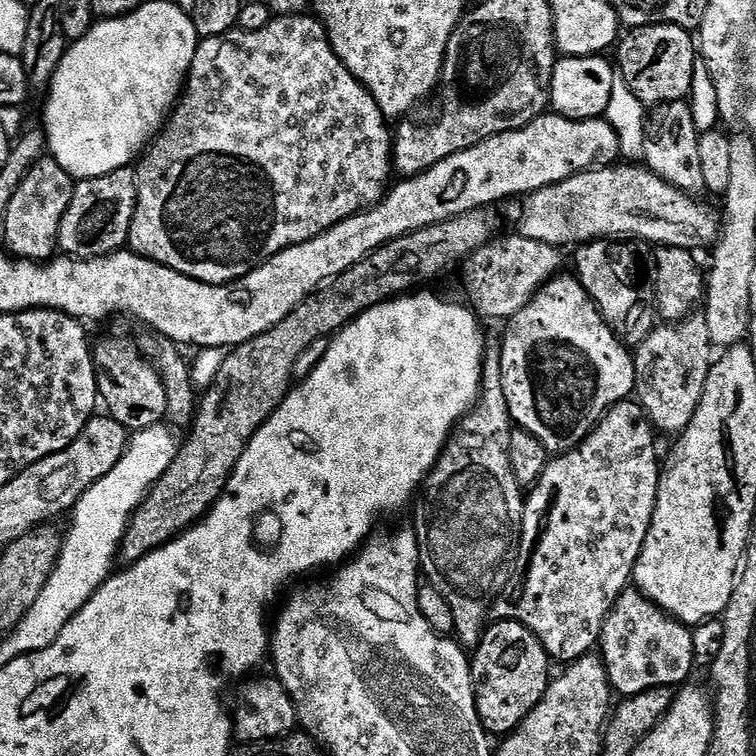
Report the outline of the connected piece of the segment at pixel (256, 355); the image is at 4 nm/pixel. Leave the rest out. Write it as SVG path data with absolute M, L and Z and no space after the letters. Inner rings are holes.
M495 207L475 208L466 214L458 214L458 218L450 218L441 224L426 226L422 230L414 230L402 238L394 238L383 244L378 250L371 252L362 262L358 262L350 270L338 274L330 283L324 285L313 296L307 296L293 312L278 326L274 326L266 334L254 338L245 344L237 344L225 355L222 370L214 378L214 382L199 397L198 407L190 425L192 433L188 441L179 445L174 462L170 462L170 470L158 478L158 482L148 491L148 496L137 506L132 514L132 521L120 543L119 559L125 565L137 564L163 544L187 532L194 524L200 523L208 514L209 508L220 499L224 486L236 469L238 458L242 458L244 447L252 441L252 435L272 417L276 409L290 391L293 383L295 363L301 358L312 342L318 339L329 339L345 328L356 316L361 316L367 308L382 304L386 300L411 293L421 286L428 286L431 280L447 274L451 268L459 269L461 265L476 251L501 235L500 216Z

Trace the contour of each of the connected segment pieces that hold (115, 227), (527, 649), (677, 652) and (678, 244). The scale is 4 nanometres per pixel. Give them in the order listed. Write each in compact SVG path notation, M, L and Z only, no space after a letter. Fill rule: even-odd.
M135 167L119 168L105 176L79 181L72 189L70 206L60 223L59 251L78 260L93 260L121 251L127 245L135 209Z
M498 620L488 626L476 653L473 651L470 656L472 689L485 732L503 738L519 728L546 694L550 683L550 657L540 639L525 624L517 620Z
M635 587L625 588L602 626L598 645L613 693L627 698L649 692L652 688L683 685L696 660L696 644L692 641L692 632L689 625L665 616Z
M621 163L619 166L601 166L588 172L579 172L577 176L566 178L554 186L546 186L537 192L529 192L523 197L520 208L519 235L538 242L557 246L572 244L579 246L590 240L605 238L631 238L648 246L665 248L711 249L720 238L721 217L712 208L699 204L699 199L667 184L662 178L648 171L647 167L631 168Z

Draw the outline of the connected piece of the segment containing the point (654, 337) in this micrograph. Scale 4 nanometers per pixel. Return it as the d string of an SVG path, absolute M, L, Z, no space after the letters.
M702 312L692 313L683 321L659 325L641 344L637 345L633 353L636 384L634 394L637 403L643 406L653 427L659 433L664 432L676 436L688 428L689 422L693 420L693 415L700 404L706 378L714 363L712 351L714 351L714 345L710 338L709 324Z

